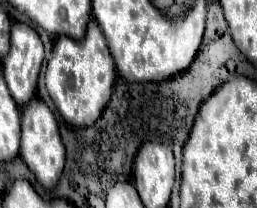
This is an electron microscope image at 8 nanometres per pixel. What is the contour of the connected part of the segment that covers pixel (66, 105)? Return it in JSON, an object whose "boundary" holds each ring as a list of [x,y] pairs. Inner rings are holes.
{"boundary":[[[92,20],[84,40],[72,40],[66,36],[58,36],[54,42],[52,58],[46,68],[46,90],[54,100],[60,116],[74,128],[92,126],[104,112],[112,86],[114,86],[116,70],[110,58],[110,50],[106,46],[106,38],[98,24]]]}

